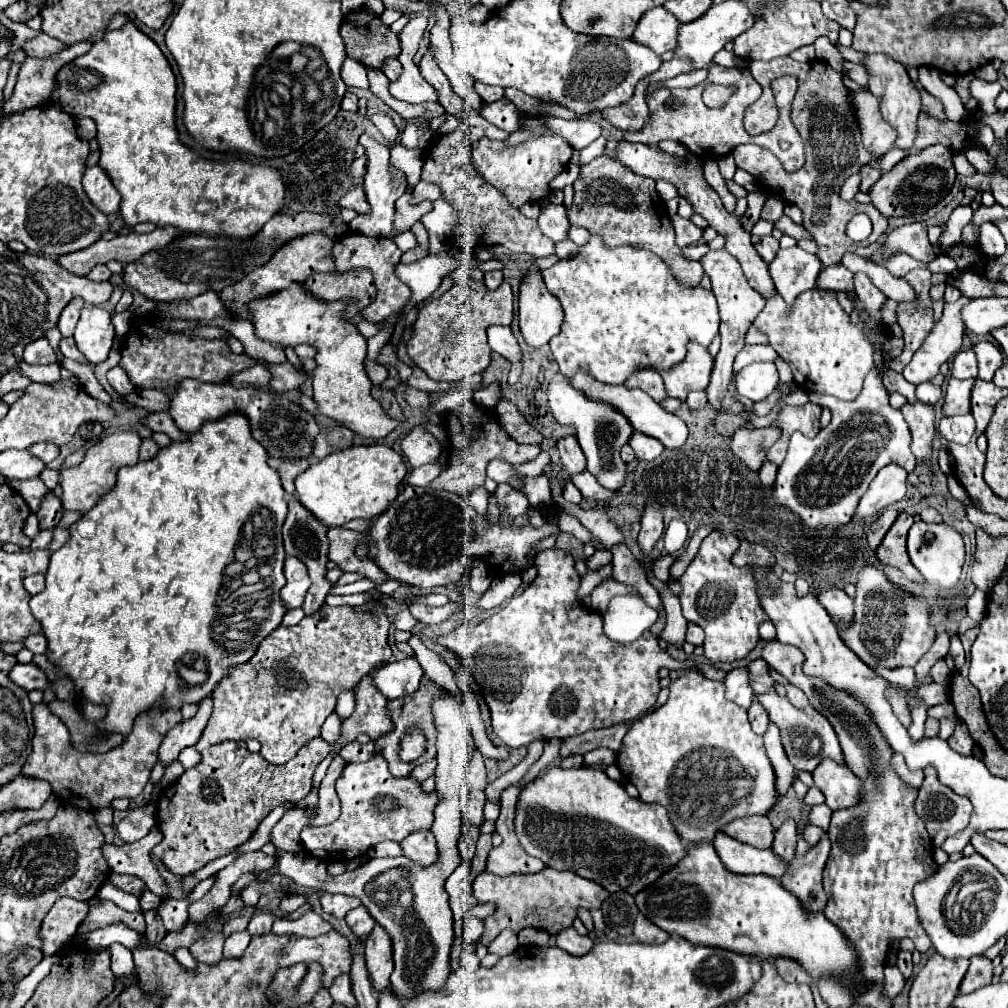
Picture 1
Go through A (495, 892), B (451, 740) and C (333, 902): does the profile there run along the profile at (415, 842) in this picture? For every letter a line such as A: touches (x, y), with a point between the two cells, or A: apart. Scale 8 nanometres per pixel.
A: apart
B: touches (437, 851)
C: apart

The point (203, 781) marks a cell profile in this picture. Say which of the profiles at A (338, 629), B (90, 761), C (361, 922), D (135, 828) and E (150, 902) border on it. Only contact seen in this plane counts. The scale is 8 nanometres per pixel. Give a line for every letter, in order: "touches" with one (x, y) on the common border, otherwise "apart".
A: touches (289, 760)
B: apart
C: apart
D: touches (156, 816)
E: apart

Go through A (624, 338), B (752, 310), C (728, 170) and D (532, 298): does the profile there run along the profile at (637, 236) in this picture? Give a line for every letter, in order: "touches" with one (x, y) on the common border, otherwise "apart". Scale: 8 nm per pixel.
A: touches (649, 251)
B: touches (702, 267)
C: apart
D: apart

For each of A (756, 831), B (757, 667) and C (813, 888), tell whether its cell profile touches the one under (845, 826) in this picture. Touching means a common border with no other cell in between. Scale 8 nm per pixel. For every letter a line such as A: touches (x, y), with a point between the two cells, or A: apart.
A: apart
B: touches (765, 661)
C: touches (823, 872)

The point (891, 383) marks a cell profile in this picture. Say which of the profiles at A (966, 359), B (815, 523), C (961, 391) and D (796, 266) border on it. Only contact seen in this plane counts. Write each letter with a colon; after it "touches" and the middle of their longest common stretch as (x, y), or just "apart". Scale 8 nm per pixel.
A: apart
B: touches (883, 382)
C: apart
D: apart

